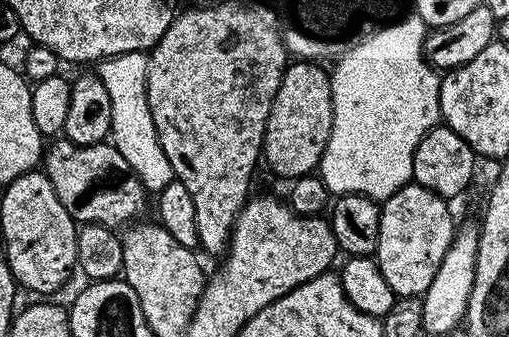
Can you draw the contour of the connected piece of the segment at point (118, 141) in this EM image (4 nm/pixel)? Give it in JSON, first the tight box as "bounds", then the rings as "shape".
{"bounds":[97,51,175,193],"shape":[[[145,51],[114,55],[111,59],[104,59],[98,64],[97,74],[105,85],[105,90],[109,92],[109,105],[113,105],[110,142],[121,153],[121,157],[129,161],[133,173],[137,173],[141,185],[148,193],[157,193],[171,183],[175,174],[173,165],[169,165],[169,157],[165,157],[165,149],[161,149],[161,141],[153,125],[153,113],[149,113],[147,57],[148,52]]]}

